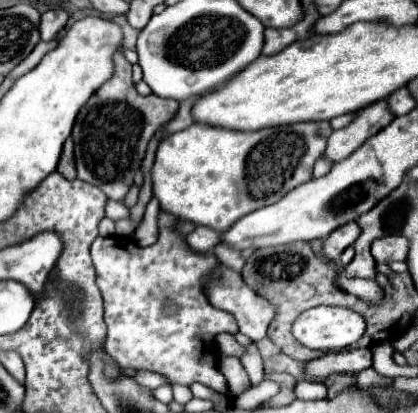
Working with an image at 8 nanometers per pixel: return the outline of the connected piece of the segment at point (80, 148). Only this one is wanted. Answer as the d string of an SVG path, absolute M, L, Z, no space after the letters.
M115 53L115 75L89 99L83 111L79 111L73 127L77 179L99 187L109 199L123 201L137 169L141 167L151 137L161 125L175 117L177 109L179 101L175 99L139 95L131 81L131 63L123 53Z

